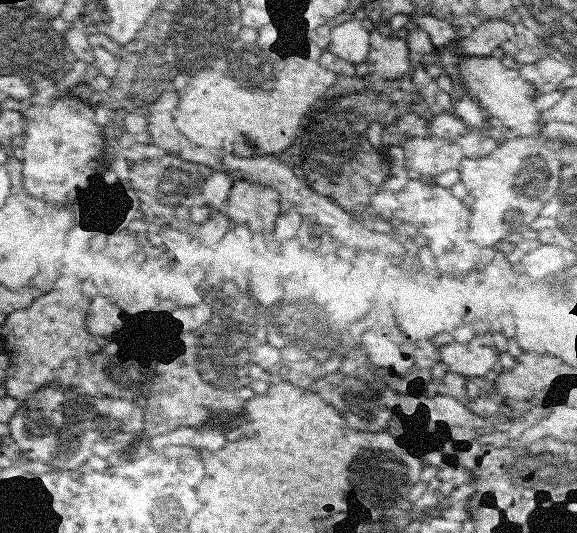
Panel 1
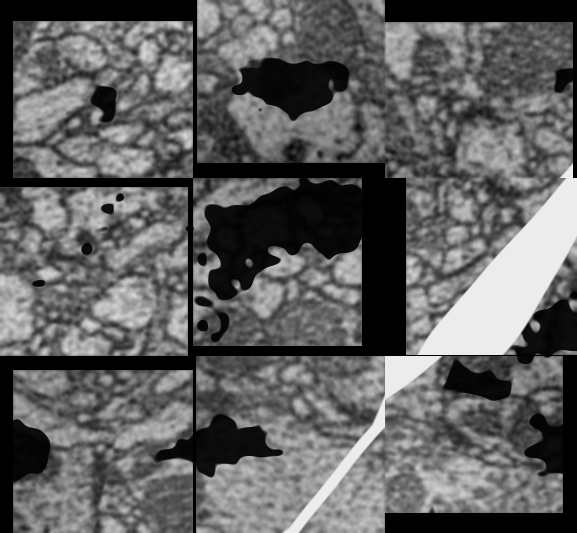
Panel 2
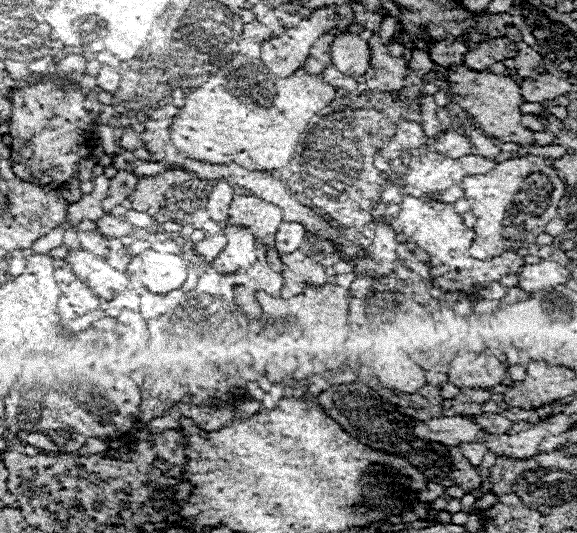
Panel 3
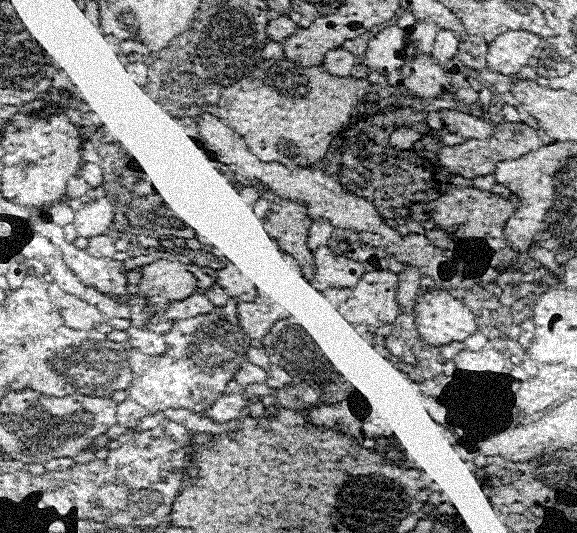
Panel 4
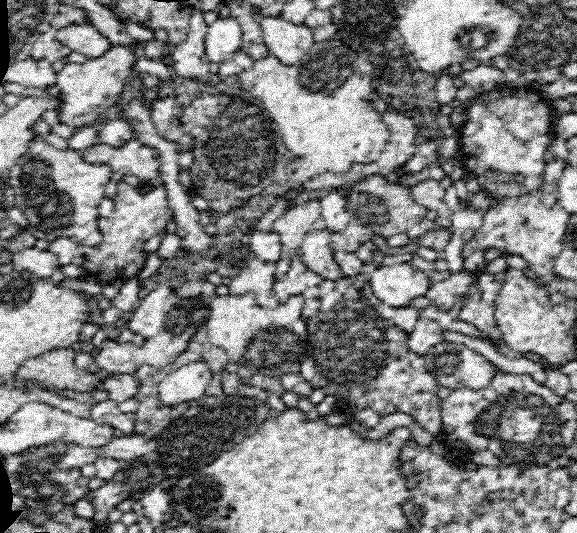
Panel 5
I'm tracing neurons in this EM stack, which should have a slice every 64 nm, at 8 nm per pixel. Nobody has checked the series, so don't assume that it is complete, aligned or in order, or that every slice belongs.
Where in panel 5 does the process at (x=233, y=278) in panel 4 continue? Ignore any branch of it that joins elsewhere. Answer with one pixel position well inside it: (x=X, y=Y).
(x=317, y=256)

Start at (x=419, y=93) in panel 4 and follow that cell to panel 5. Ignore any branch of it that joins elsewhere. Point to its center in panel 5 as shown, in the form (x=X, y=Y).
(x=188, y=61)

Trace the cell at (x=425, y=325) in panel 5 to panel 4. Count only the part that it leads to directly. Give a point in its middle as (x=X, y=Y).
(x=151, y=344)

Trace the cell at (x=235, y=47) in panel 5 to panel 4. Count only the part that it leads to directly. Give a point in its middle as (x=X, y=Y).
(x=386, y=54)

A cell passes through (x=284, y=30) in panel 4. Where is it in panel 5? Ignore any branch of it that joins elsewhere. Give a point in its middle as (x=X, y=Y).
(x=317, y=19)

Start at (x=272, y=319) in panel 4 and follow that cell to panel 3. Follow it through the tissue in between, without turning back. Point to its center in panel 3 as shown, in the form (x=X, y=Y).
(x=261, y=277)

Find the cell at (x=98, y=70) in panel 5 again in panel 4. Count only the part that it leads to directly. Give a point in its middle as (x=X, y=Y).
(x=565, y=117)

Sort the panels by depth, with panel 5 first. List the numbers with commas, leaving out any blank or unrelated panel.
5, 3, 1, 2, 4

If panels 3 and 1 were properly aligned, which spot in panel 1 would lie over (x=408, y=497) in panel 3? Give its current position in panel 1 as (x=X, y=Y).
(x=396, y=483)

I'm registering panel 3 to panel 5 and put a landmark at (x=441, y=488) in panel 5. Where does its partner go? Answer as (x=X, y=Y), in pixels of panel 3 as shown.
(x=139, y=476)

